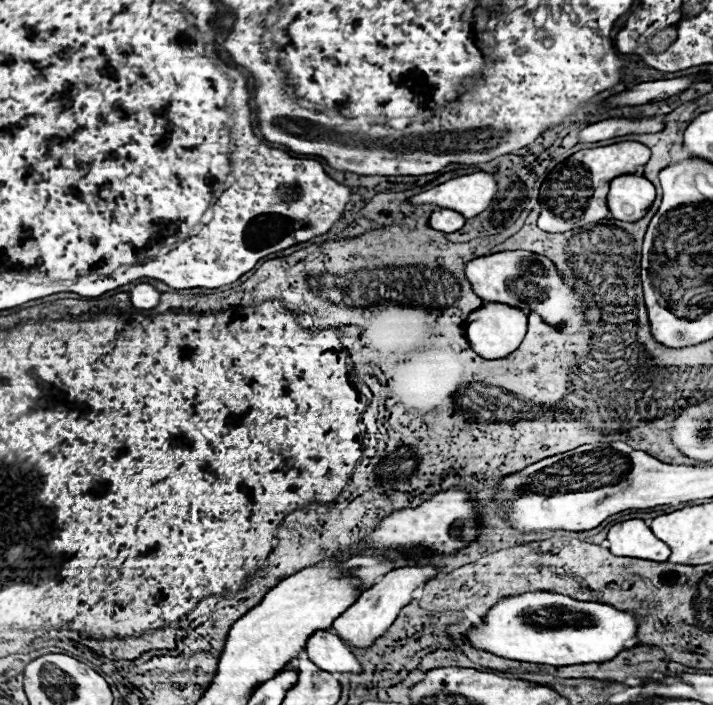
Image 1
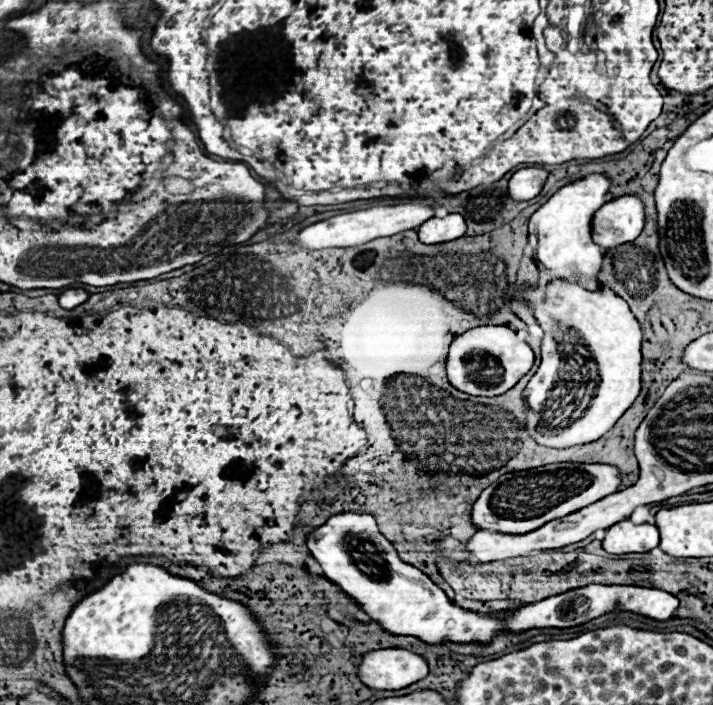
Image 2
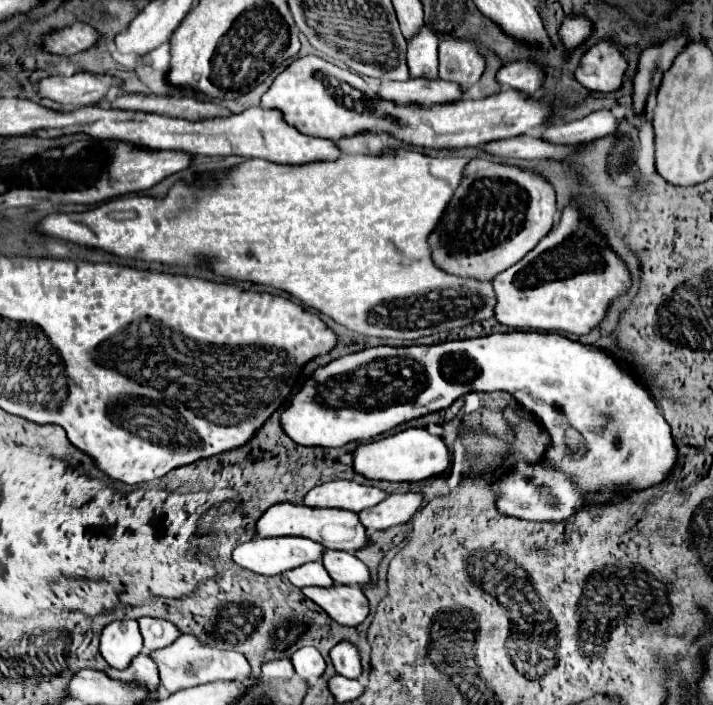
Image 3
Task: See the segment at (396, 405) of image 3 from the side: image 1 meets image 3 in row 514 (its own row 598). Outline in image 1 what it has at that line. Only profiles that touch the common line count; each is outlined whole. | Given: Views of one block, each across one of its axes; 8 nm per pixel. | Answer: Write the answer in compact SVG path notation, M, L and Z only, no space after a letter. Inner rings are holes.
M530 592L514 598L502 598L484 618L484 628L474 626L472 630L466 632L466 636L472 642L472 646L502 658L548 664L548 666L572 666L572 664L612 660L618 652L634 646L636 628L638 628L638 620L630 612L620 612L614 606L600 602L580 602L552 592Z

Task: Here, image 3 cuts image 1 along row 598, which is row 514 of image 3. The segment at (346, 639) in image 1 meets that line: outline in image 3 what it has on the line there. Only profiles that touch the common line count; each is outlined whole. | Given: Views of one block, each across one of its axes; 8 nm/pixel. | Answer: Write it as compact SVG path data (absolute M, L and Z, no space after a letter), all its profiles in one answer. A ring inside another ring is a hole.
M414 492L390 494L380 504L358 512L360 522L366 530L386 530L398 524L406 524L422 504L422 496Z

